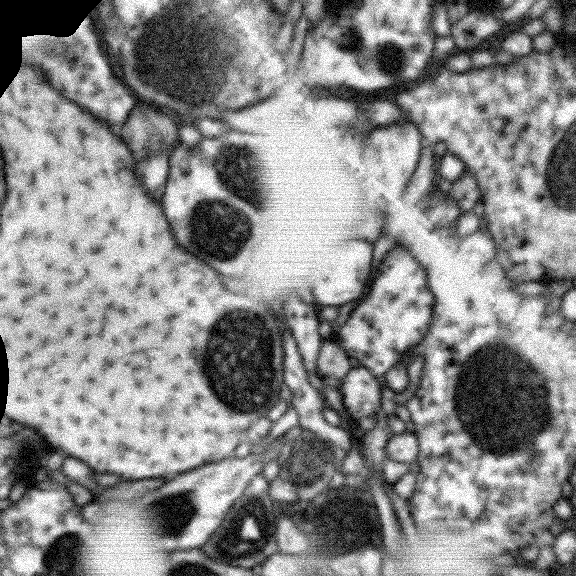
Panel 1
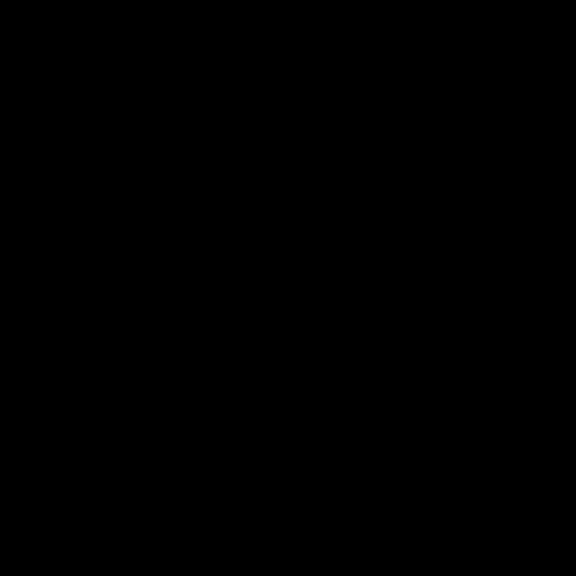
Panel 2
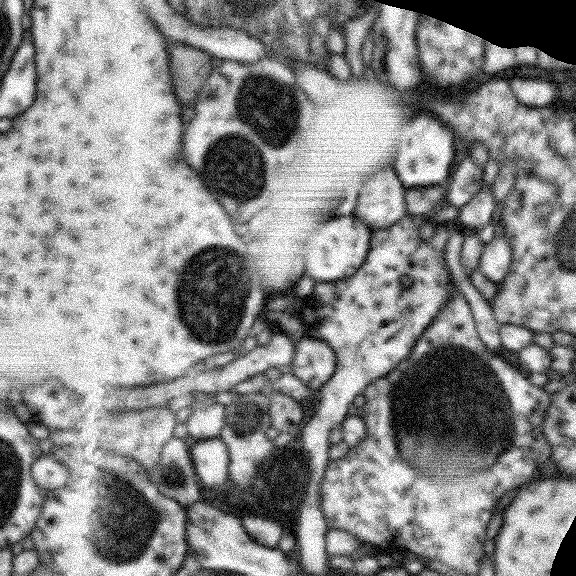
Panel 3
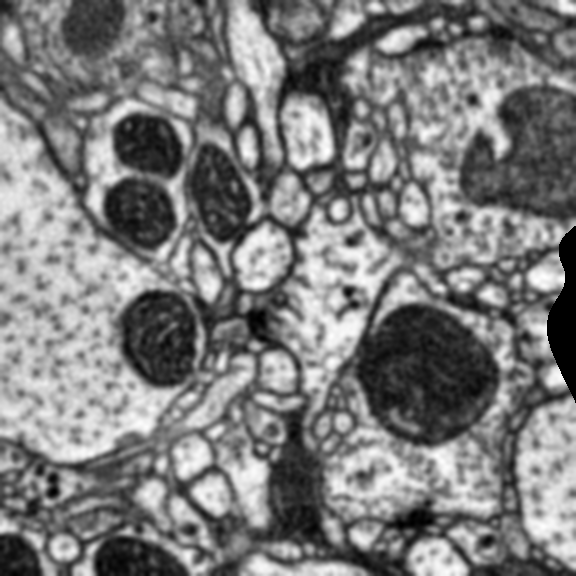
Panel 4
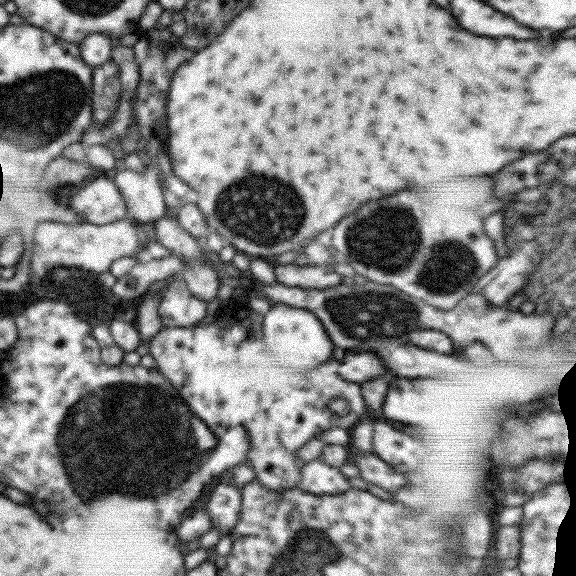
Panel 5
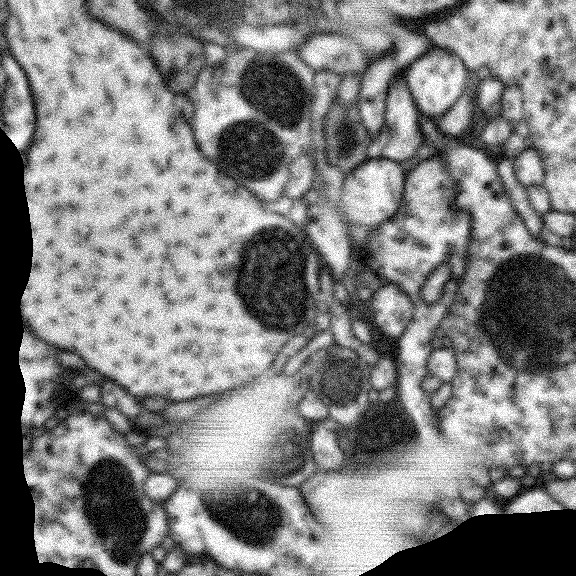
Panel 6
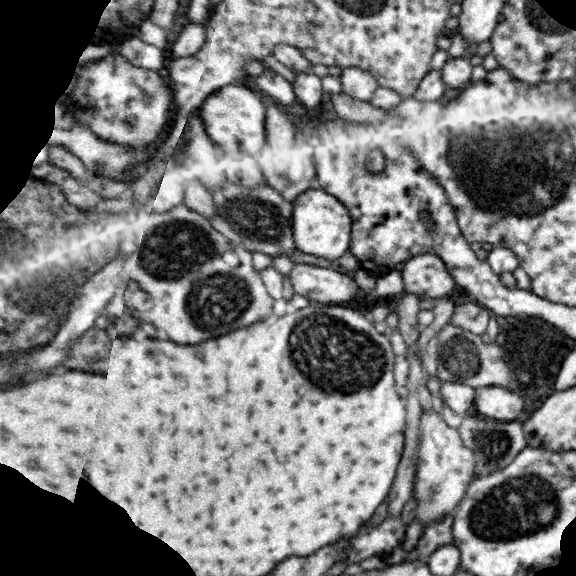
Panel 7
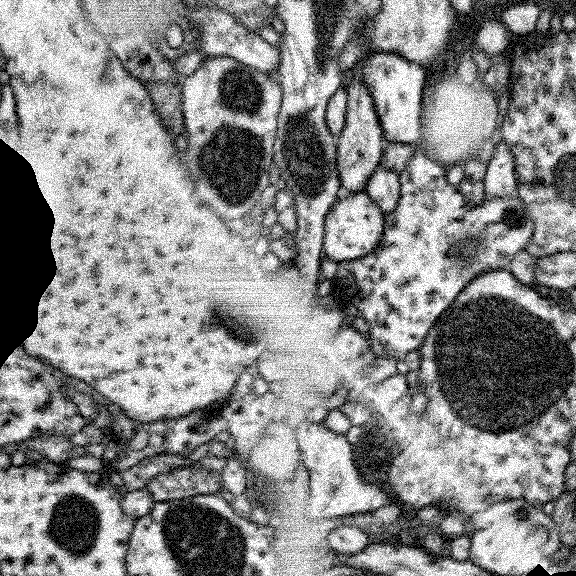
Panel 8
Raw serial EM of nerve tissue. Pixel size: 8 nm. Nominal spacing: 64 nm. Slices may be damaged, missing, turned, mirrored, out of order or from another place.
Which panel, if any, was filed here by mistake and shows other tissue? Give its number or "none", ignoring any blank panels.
none

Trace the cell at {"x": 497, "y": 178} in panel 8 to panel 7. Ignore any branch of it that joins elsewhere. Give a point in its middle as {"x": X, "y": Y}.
{"x": 360, "y": 83}

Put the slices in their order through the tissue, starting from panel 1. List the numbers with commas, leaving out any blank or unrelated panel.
1, 6, 7, 3, 4, 5, 8

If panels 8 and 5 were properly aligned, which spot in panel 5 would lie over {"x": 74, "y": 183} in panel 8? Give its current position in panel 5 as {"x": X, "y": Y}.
{"x": 422, "y": 76}

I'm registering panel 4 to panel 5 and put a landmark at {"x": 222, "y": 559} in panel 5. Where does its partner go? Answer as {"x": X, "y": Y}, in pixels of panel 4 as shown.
{"x": 524, "y": 264}

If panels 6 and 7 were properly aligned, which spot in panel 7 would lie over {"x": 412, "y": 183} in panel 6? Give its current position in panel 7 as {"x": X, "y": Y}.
{"x": 332, "y": 187}

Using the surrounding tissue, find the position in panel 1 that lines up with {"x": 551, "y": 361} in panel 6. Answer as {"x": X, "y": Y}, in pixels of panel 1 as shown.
{"x": 517, "y": 449}

